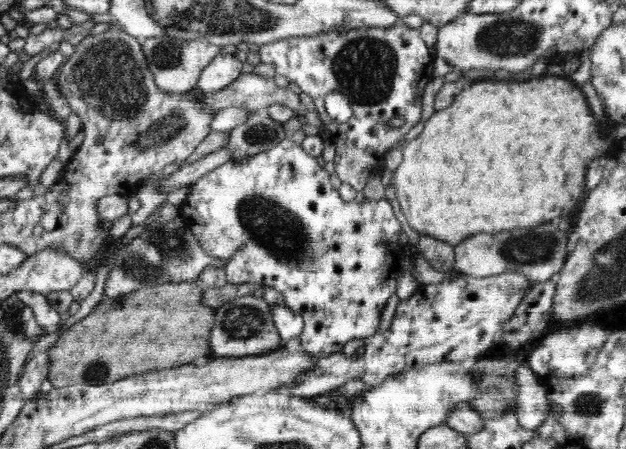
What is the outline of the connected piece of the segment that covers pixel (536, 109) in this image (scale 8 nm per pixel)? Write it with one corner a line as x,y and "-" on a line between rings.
546,74
546,75
540,75
540,76
537,76
537,77
535,77
535,78
533,78
533,79
531,79
531,81
527,81
527,83
511,83
511,81
509,81
509,83
507,83
507,81
495,81
495,79
507,79
507,77
505,77
505,76
501,76
501,77
496,77
496,78
494,78
494,79
481,79
481,80
478,80
478,81
474,81
474,82
469,82
469,83
468,83
468,85
471,85
471,87
469,87
469,89
465,89
465,91
461,91
461,93
459,93
459,97
455,97
455,101
453,101
453,105
451,105
451,107
446,107
446,108
445,108
445,109
442,109
442,110
441,110
441,111
435,111
435,113
434,113
434,114
433,114
433,115
431,115
431,117
429,117
429,119
428,119
428,120
427,120
427,121
426,121
426,122
425,122
425,123
424,123
424,127
423,127
423,131
421,131
421,133
419,133
419,135
417,135
417,137
416,137
416,138
415,138
415,139
414,139
414,140
413,140
413,141
410,141
410,142
406,142
406,144
405,144
405,145
404,145
404,146
403,146
403,147
402,147
402,153
403,153
403,160
402,160
402,162
401,162
401,163
400,163
400,165
399,165
399,166
398,166
398,167
397,167
397,168
396,168
396,170
395,170
395,171
394,171
394,172
393,172
393,173
392,173
392,181
393,181
393,184
394,184
394,187
395,187
395,193
396,193
396,198
397,198
397,199
398,199
398,201
399,201
399,205
400,205
400,207
401,207
401,211
402,211
402,213
403,213
403,215
405,215
405,219
407,219
407,223
408,223
408,224
409,224
409,227
411,227
411,229
415,229
415,231
417,231
417,233
422,233
422,234
423,234
423,235
428,235
428,236
429,236
429,237
431,237
431,238
435,238
435,239
437,239
437,240
439,240
439,242
445,242
445,243
447,243
447,244
449,244
449,245
452,245
452,246
453,246
453,247
455,247
455,245
459,245
459,244
461,244
461,243
462,243
462,242
463,242
463,241
464,241
464,240
465,240
465,239
468,239
468,238
469,238
469,235
475,235
475,233
489,233
489,234
495,234
495,233
499,233
499,231
511,231
511,229
515,229
515,227
537,227
537,225
541,225
541,223
545,223
545,221
549,221
549,219
553,219
553,217
563,217
563,215
569,215
569,213
571,213
571,211
573,211
573,209
575,209
575,207
577,207
577,203
579,203
579,201
581,201
581,197
583,197
583,191
585,191
585,189
586,189
586,185
585,185
585,171
587,171
587,165
589,165
589,161
591,161
591,159
595,159
595,157
597,157
597,156
601,156
601,155
605,155
605,151
606,151
606,148
607,148
607,147
608,147
608,145
609,145
609,144
610,144
610,141
609,141
609,140
606,140
606,139
603,139
603,135
601,135
601,131
599,131
599,121
597,121
597,119
595,119
595,117
593,117
593,115
591,115
591,109
589,109
589,105
587,105
587,101
585,101
585,97
583,97
583,92
582,92
582,91
579,91
579,89
580,89
580,88
579,88
579,86
578,86
578,85
577,85
577,84
575,84
575,82
573,82
573,81
572,81
572,80
571,80
571,79
569,79
569,78
567,78
567,77
565,77
565,76
564,76
564,77
561,77
561,76
555,76
555,75
550,75
550,74

